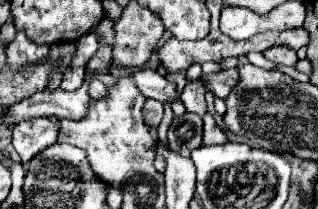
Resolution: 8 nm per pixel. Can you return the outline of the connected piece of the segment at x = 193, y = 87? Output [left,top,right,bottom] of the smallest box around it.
[181,82,207,116]

